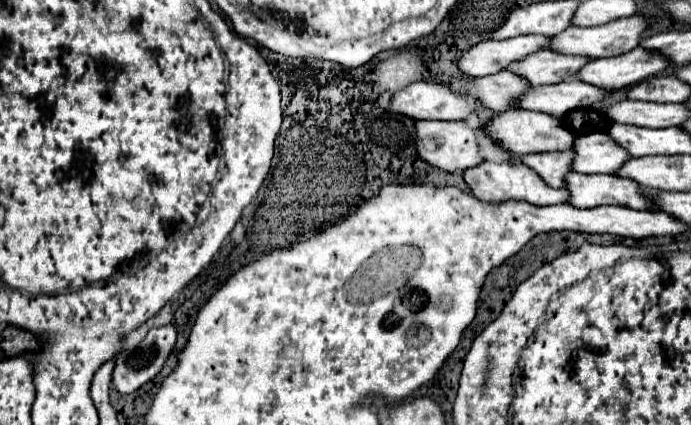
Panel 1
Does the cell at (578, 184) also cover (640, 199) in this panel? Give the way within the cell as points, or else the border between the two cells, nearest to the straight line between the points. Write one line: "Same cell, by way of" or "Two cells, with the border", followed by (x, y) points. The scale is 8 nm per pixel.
Same cell, by way of (608, 192)

